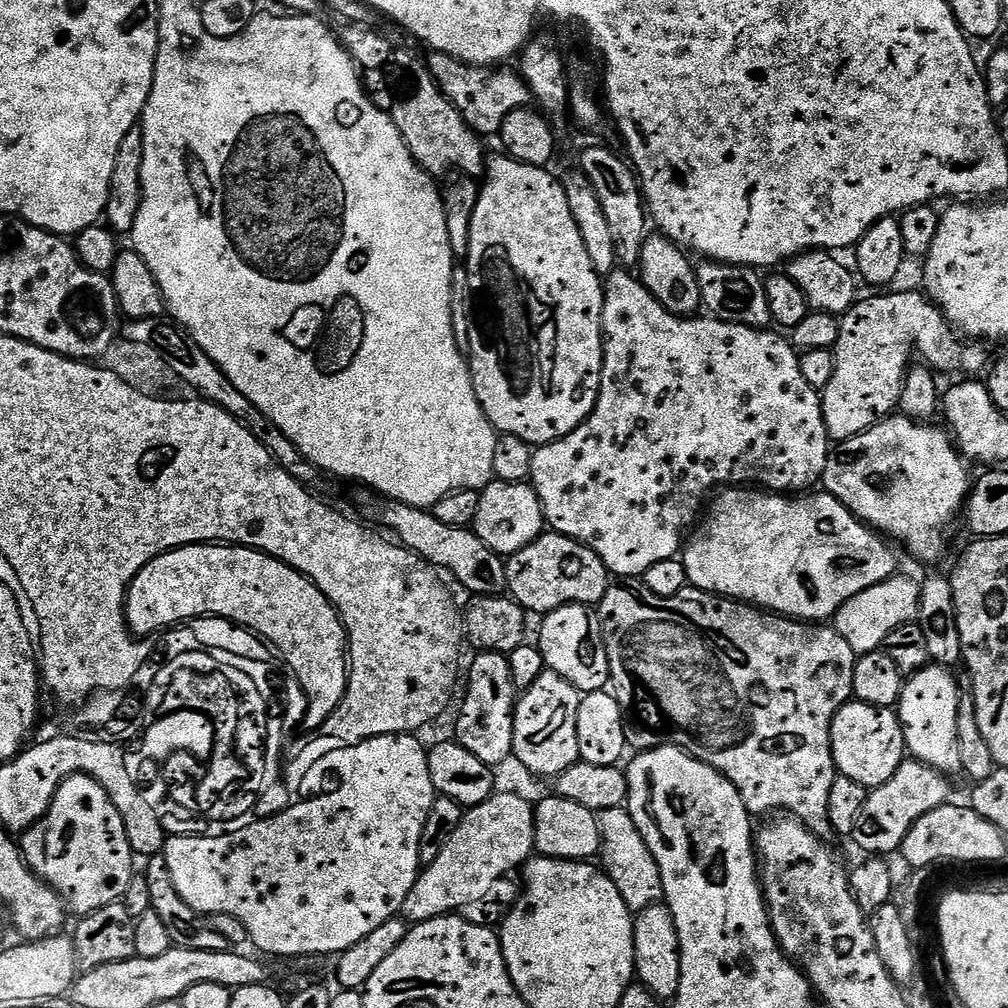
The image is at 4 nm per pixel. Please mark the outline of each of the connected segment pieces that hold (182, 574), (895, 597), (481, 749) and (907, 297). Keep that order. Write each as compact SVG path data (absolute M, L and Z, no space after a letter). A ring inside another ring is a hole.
M217 542L214 544L190 544L183 548L175 548L173 552L163 552L158 558L152 561L132 579L131 586L128 587L128 595L126 597L126 615L128 617L128 627L133 633L140 638L148 638L153 634L160 634L160 624L165 624L168 627L168 620L180 620L180 616L196 616L196 612L224 612L228 616L236 616L236 620L244 620L247 624L252 624L252 628L257 628L259 632L264 632L264 636L268 636L268 640L272 640L277 646L281 647L285 656L288 656L288 661L292 661L294 656L294 666L296 671L300 673L300 678L304 681L306 690L305 698L307 701L307 715L312 715L313 729L319 730L323 728L326 718L330 718L330 714L334 714L334 710L342 702L344 691L348 685L348 631L344 628L344 621L336 612L336 607L326 598L326 594L322 594L322 590L318 590L318 586L314 586L312 580L307 580L302 573L294 570L289 564L283 564L281 560L276 560L273 556L268 556L264 552L260 552L257 548L245 548L243 546L225 546L223 543ZM300 648L314 648L314 676L308 678L308 672L298 670L298 662L302 658L302 654L292 652L292 650L300 650Z
M903 574L894 575L878 586L870 586L862 590L862 594L854 594L854 598L850 598L836 611L835 630L842 634L842 638L846 638L846 642L850 642L850 646L858 654L881 651L886 638L890 638L893 630L917 619L920 610L920 589L919 579L911 580Z
M477 651L474 655L474 666L466 673L468 689L464 692L464 701L460 704L460 717L454 720L456 726L455 743L461 744L474 758L493 766L504 764L513 759L514 714L518 689L508 656L502 652Z
M923 291L872 295L876 296L857 299L855 306L839 317L834 378L823 388L820 402L826 430L836 442L862 434L897 411L912 348L920 351L919 359L932 370L948 372L960 367L964 374L976 374L984 360L983 347L963 348L952 341L948 321Z

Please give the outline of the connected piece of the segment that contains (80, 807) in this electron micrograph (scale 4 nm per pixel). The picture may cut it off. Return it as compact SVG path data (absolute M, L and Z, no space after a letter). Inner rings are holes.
M89 775L72 776L62 782L62 786L54 794L50 810L39 822L23 832L19 837L18 847L24 861L28 863L28 869L45 880L64 899L65 905L71 911L72 908L76 911L77 917L88 916L94 910L102 910L102 906L123 901L134 875L134 853L126 838L124 819L118 814L103 786Z

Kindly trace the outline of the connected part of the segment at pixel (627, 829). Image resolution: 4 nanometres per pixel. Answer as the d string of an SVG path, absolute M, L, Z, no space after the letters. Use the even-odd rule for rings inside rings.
M621 806L606 810L599 813L598 819L600 822L600 856L605 864L603 867L614 882L614 886L618 886L618 894L622 894L622 898L628 904L628 909L635 914L646 910L652 904L661 903L664 887L658 870L658 862L654 862L627 807Z

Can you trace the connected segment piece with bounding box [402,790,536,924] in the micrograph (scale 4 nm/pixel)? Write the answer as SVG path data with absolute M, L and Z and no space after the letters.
M497 791L486 802L467 809L458 826L454 830L454 838L446 842L442 854L430 862L428 868L423 869L416 877L410 894L406 894L406 902L402 909L403 919L412 924L420 924L423 920L433 920L439 916L459 913L460 908L468 908L479 900L484 900L492 892L492 887L507 874L511 868L519 869L533 855L536 847L534 838L534 822L536 813L533 805L527 804L516 792Z

